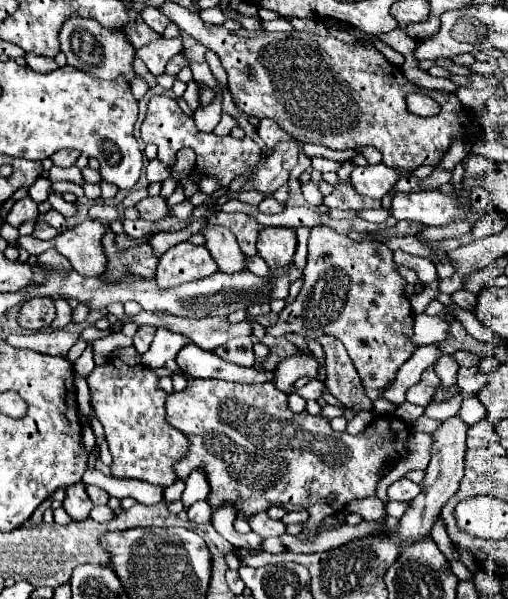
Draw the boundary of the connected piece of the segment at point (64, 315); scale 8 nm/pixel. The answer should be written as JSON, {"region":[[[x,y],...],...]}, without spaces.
{"region":[[[57,299],[55,305],[57,305],[57,317],[51,323],[51,327],[53,329],[63,329],[71,321],[71,307],[69,307],[69,303],[65,299]]]}

